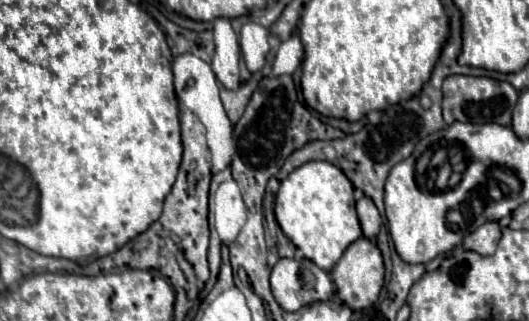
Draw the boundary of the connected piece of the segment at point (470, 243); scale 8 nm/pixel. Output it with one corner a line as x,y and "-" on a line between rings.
487,222
479,226
475,232
463,238
463,248
473,250
481,256
491,256
501,240
501,228
497,222

